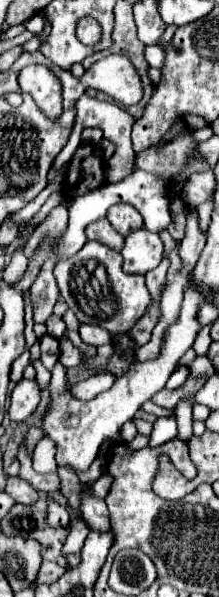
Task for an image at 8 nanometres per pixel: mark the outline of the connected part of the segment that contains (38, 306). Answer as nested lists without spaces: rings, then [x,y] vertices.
[[[50,259],[42,269],[40,275],[36,277],[34,285],[30,287],[30,299],[34,305],[34,323],[44,323],[48,315],[52,315],[54,303],[58,301],[60,293],[58,293],[58,285],[54,279],[54,265],[60,259]]]

